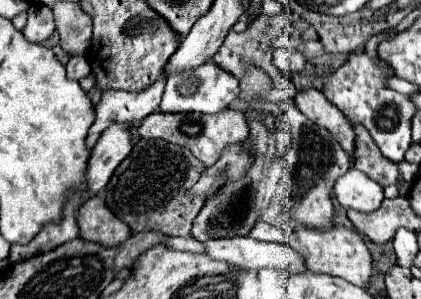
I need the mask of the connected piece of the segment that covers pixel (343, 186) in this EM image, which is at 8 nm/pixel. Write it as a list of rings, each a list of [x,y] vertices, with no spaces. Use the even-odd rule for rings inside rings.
[[[350,169],[334,185],[334,195],[344,209],[372,213],[384,201],[382,187],[358,169]]]

